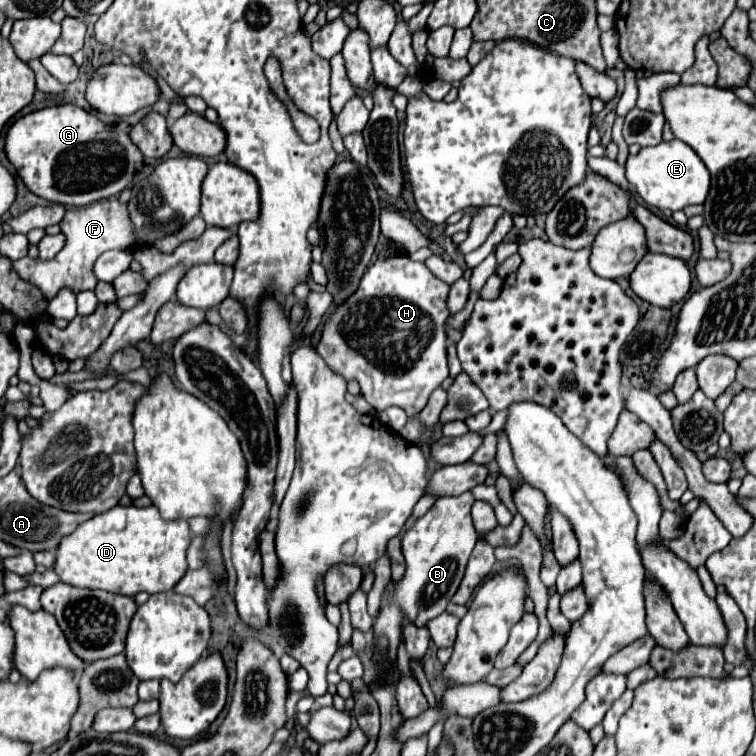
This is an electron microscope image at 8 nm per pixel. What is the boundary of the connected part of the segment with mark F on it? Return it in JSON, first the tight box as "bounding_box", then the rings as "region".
{"bounding_box":[12,199,134,299],"region":[[[106,199],[92,203],[88,207],[68,209],[64,215],[64,235],[66,235],[66,245],[60,251],[60,255],[56,255],[52,261],[28,256],[12,261],[12,267],[18,273],[18,277],[38,287],[46,299],[52,299],[62,287],[68,287],[74,293],[84,289],[94,289],[98,283],[92,273],[94,261],[108,249],[124,251],[134,245],[134,233],[132,233],[132,223],[128,219],[126,203],[120,203],[118,199]]]}

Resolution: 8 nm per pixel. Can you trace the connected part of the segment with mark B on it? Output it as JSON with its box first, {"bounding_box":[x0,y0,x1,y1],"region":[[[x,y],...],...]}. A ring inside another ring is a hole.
{"bounding_box":[356,493,478,689],"region":[[[462,493],[458,497],[440,497],[424,517],[416,519],[414,529],[402,533],[402,553],[406,559],[406,571],[398,581],[390,579],[390,583],[386,585],[382,605],[372,627],[372,641],[368,649],[356,653],[364,665],[362,679],[368,689],[392,681],[390,673],[396,661],[398,643],[402,639],[402,621],[408,619],[416,627],[424,627],[426,621],[446,611],[446,605],[450,603],[464,577],[464,567],[474,549],[474,543],[478,541],[478,533],[470,517],[472,503],[474,497],[470,493]],[[380,637],[388,639],[386,651],[378,649]]]}

